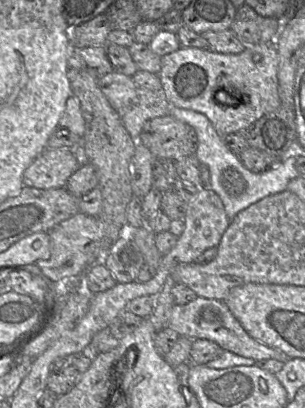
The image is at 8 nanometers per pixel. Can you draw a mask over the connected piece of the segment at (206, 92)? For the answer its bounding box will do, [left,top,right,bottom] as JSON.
[158,43,281,137]

